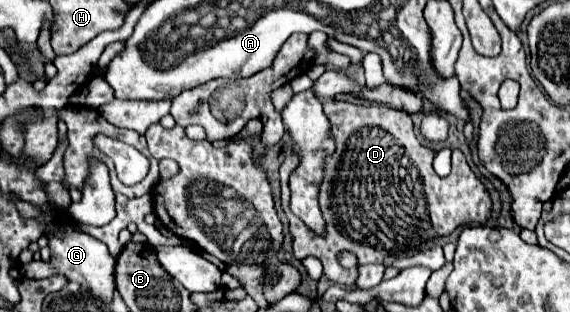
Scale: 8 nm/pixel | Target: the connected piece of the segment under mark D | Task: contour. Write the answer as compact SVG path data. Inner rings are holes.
M331 99L325 101L325 115L331 121L331 133L337 143L335 157L327 159L327 175L323 179L323 187L319 193L319 205L327 219L327 237L319 237L313 231L309 231L305 223L299 221L289 211L289 175L297 163L295 155L289 155L281 163L279 175L281 175L281 207L289 219L289 233L293 237L293 255L297 259L309 255L319 257L323 263L323 275L333 283L347 289L355 289L355 281L359 275L357 269L343 269L337 263L339 251L353 251L359 259L359 265L383 263L387 257L393 257L401 251L417 249L435 237L447 237L461 225L467 223L485 225L491 219L493 203L489 191L481 183L481 179L471 171L465 155L459 149L453 149L453 169L447 177L439 177L431 165L437 153L419 141L413 129L413 121L405 111L381 105L355 105L349 101Z

